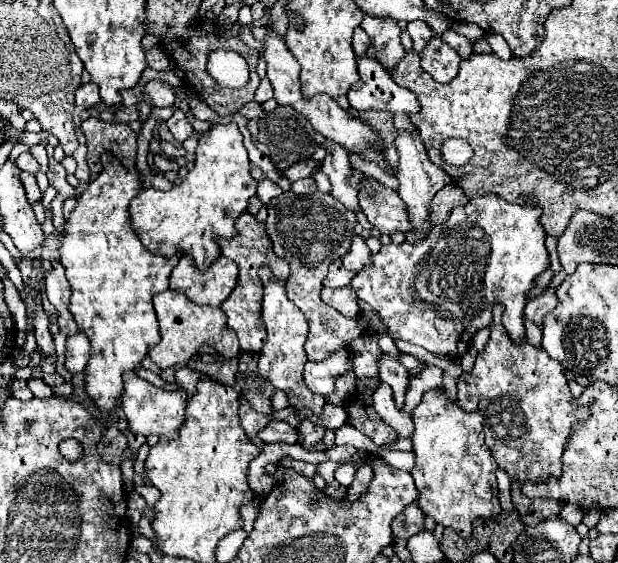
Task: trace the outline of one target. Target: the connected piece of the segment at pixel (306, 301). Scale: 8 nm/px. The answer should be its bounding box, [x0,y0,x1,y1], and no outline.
[266,191,366,361]

